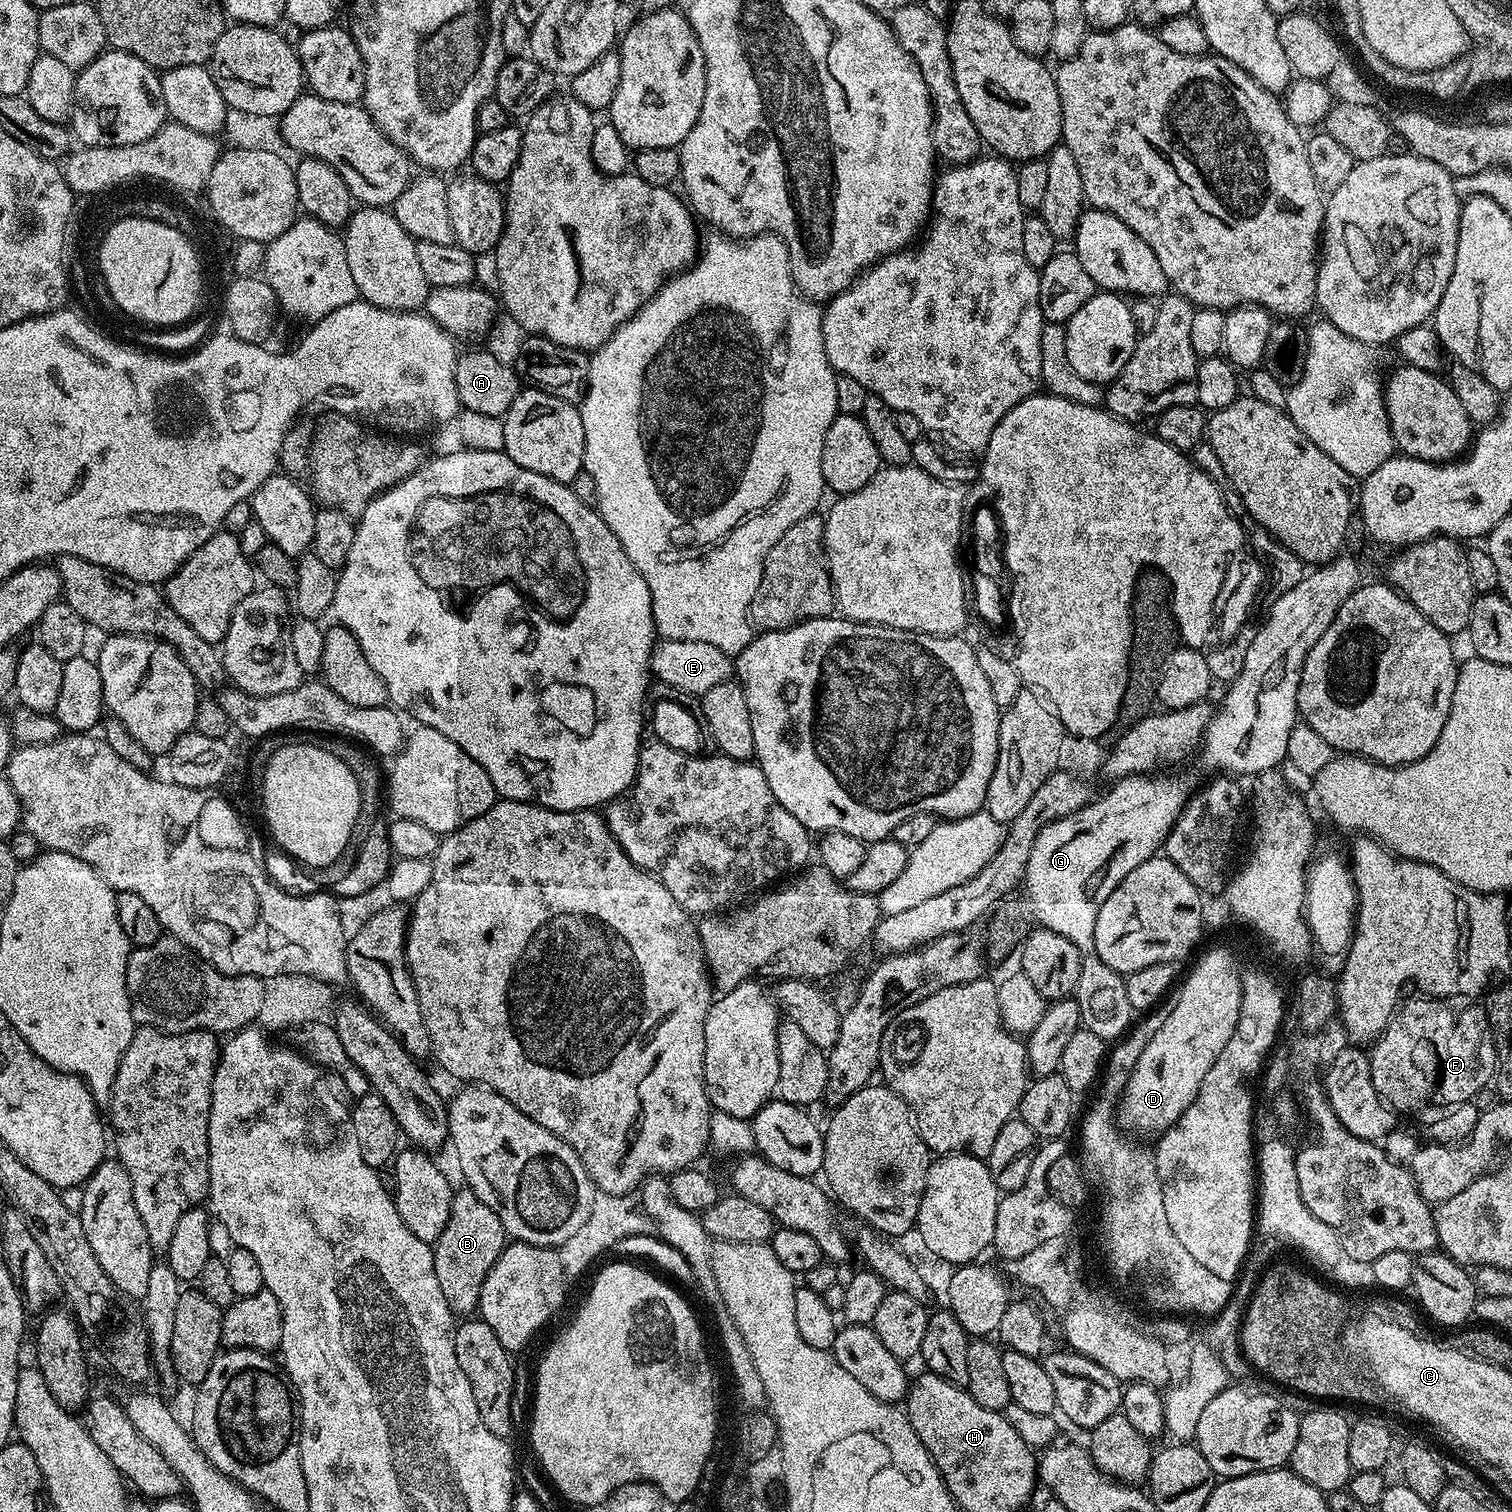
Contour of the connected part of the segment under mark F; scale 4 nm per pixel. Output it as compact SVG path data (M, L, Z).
M1420 999L1424 1000L1405 1003L1371 1045L1369 1070L1376 1094L1382 1101L1400 1108L1424 1108L1427 1104L1455 1106L1475 1101L1475 1096L1493 1083L1496 1074L1496 1042L1492 1038L1492 1027L1488 1025L1487 1011L1481 1005L1479 1008L1476 1002Z

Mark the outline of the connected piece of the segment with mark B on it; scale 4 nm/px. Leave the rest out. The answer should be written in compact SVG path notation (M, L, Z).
M460 1186L453 1191L452 1201L450 1202L450 1218L446 1222L446 1230L442 1230L442 1234L437 1238L433 1247L432 1253L434 1254L434 1274L438 1274L438 1286L442 1286L442 1294L446 1294L446 1302L452 1307L453 1313L460 1314L460 1312L468 1312L464 1314L472 1314L477 1311L477 1304L480 1295L482 1294L482 1286L486 1280L486 1276L490 1273L491 1267L497 1262L499 1256L502 1254L506 1247L506 1233L500 1216L494 1214L494 1210L490 1210L490 1206L486 1206L486 1202L482 1202L482 1198L478 1198L478 1194L474 1194L474 1190L467 1186Z

